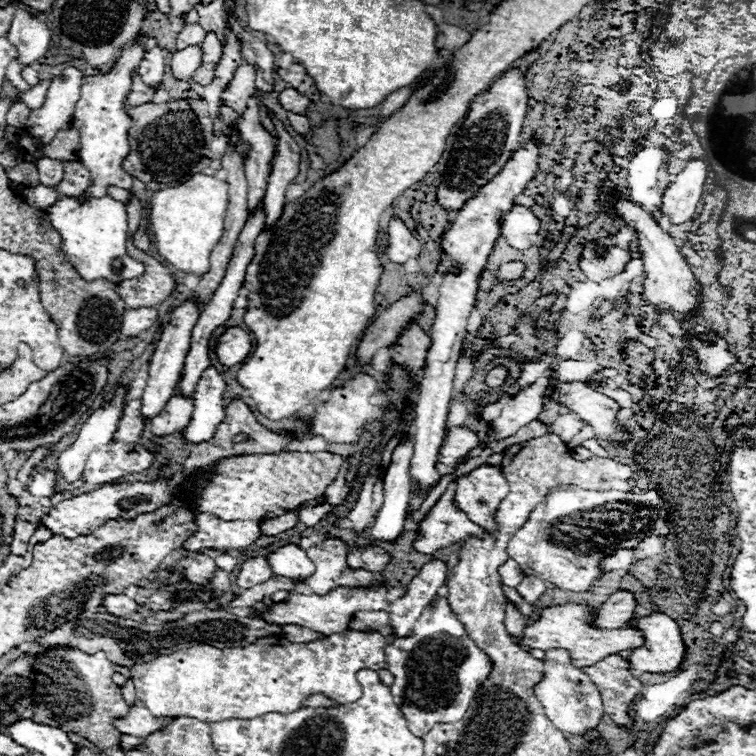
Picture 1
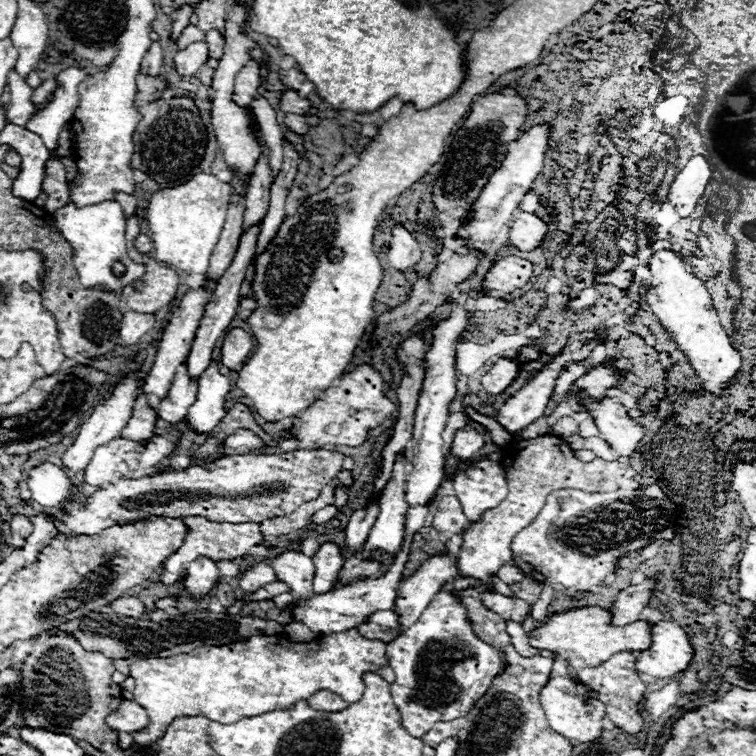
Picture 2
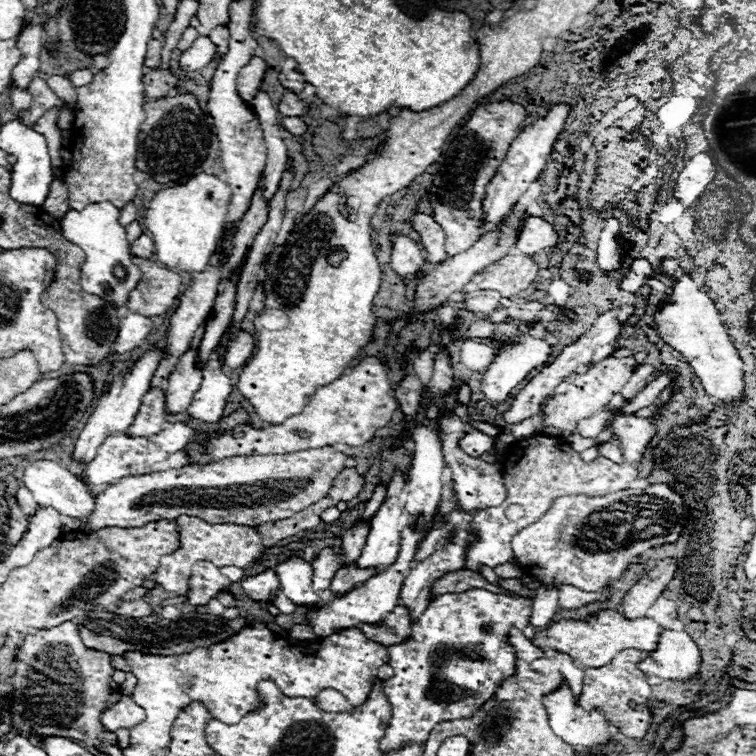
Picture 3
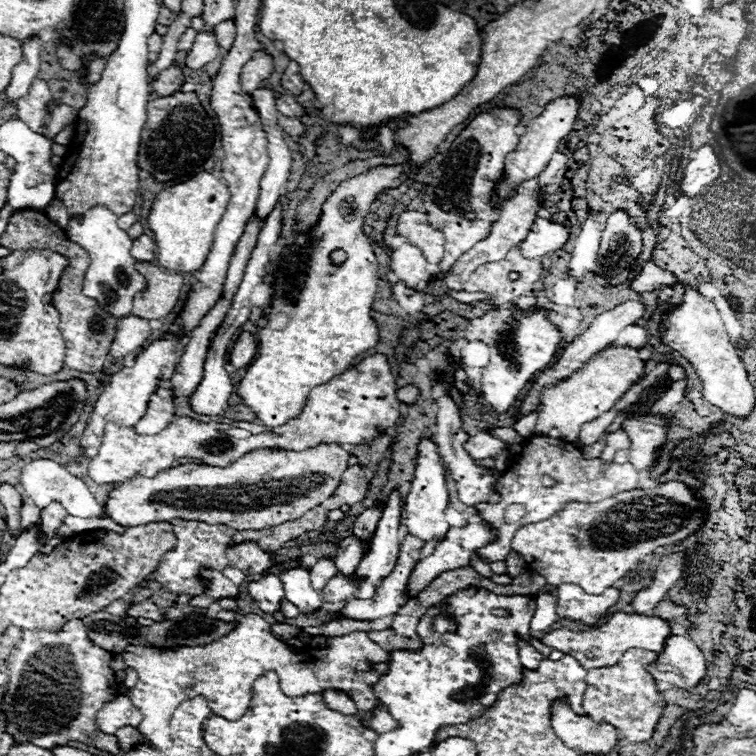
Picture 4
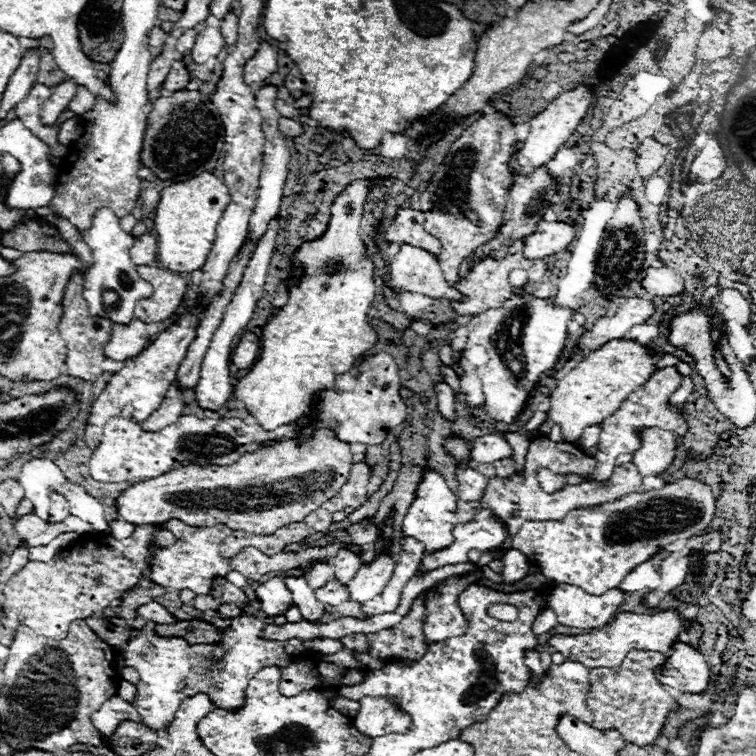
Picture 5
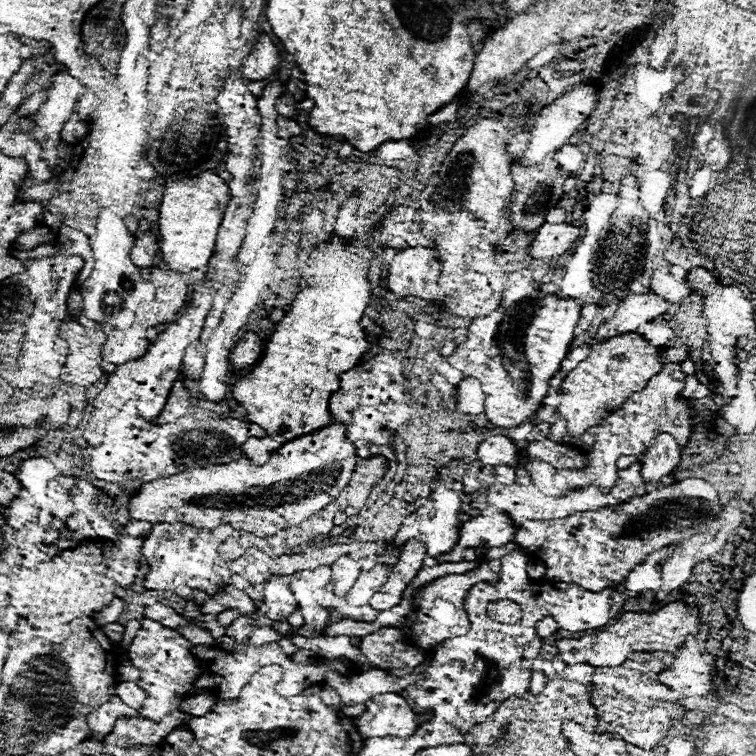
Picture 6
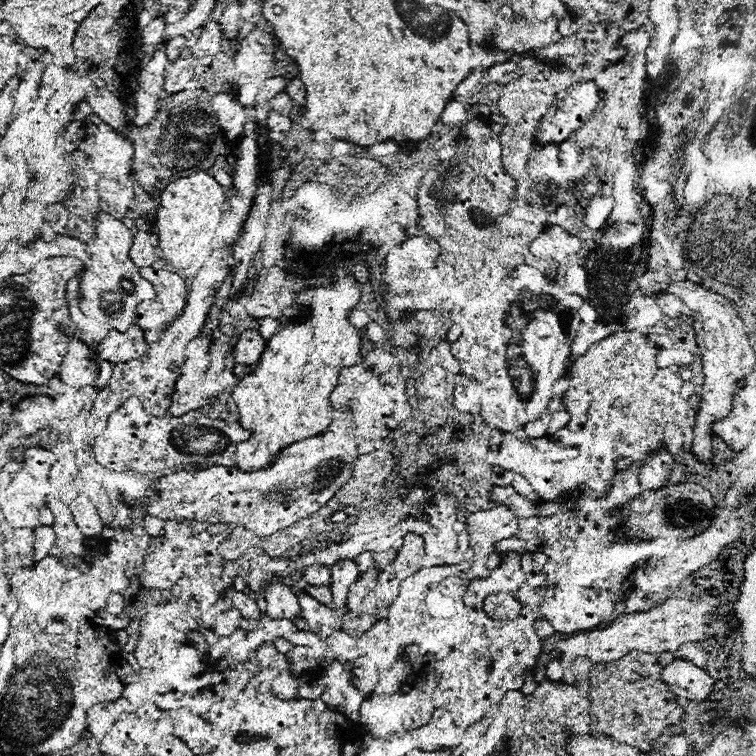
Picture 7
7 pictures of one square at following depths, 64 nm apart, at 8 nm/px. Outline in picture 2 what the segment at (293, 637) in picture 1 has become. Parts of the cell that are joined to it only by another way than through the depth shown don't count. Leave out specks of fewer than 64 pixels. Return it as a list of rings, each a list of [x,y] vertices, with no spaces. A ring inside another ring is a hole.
[[[290,622],[284,626],[284,634],[290,642],[310,642],[316,636],[312,634],[312,630],[308,630],[308,626],[302,626],[300,622]]]

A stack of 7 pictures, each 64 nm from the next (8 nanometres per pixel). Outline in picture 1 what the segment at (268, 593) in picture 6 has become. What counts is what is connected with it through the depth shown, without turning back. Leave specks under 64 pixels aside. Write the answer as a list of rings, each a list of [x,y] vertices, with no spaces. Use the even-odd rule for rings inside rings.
[[[252,556],[242,564],[242,568],[236,576],[236,584],[242,588],[252,588],[256,584],[270,580],[272,576],[274,576],[274,572],[272,572],[268,560],[264,556]]]

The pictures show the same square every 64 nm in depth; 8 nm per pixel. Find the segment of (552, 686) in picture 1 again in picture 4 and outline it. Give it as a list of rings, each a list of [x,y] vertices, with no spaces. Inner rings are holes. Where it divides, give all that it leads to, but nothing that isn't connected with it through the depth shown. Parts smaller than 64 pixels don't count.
[[[568,698],[552,702],[552,730],[568,748],[584,754],[608,754],[618,742],[614,726],[596,724],[590,716],[574,714]]]

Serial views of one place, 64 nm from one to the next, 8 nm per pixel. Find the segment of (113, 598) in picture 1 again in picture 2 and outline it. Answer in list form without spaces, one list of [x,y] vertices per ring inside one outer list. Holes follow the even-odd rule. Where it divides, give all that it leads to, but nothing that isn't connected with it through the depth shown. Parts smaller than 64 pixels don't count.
[[[124,596],[124,598],[116,598],[116,602],[110,602],[110,606],[118,612],[118,614],[128,614],[132,618],[138,618],[144,612],[144,604],[138,598],[132,596]]]

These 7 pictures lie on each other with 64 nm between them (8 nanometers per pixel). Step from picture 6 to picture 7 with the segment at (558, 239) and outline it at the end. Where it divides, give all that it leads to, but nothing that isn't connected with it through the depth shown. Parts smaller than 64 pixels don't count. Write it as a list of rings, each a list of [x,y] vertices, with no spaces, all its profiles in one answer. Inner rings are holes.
[[[548,226],[530,246],[536,258],[558,260],[558,262],[564,262],[570,254],[578,254],[580,248],[582,242],[562,226]]]

